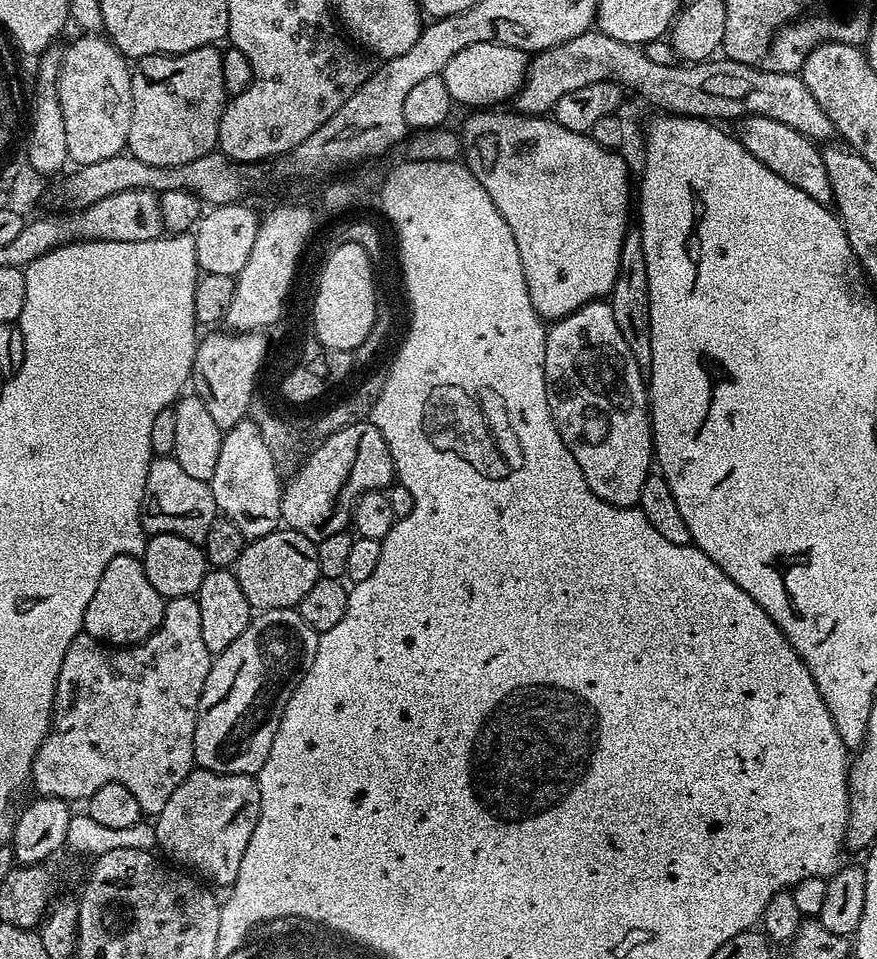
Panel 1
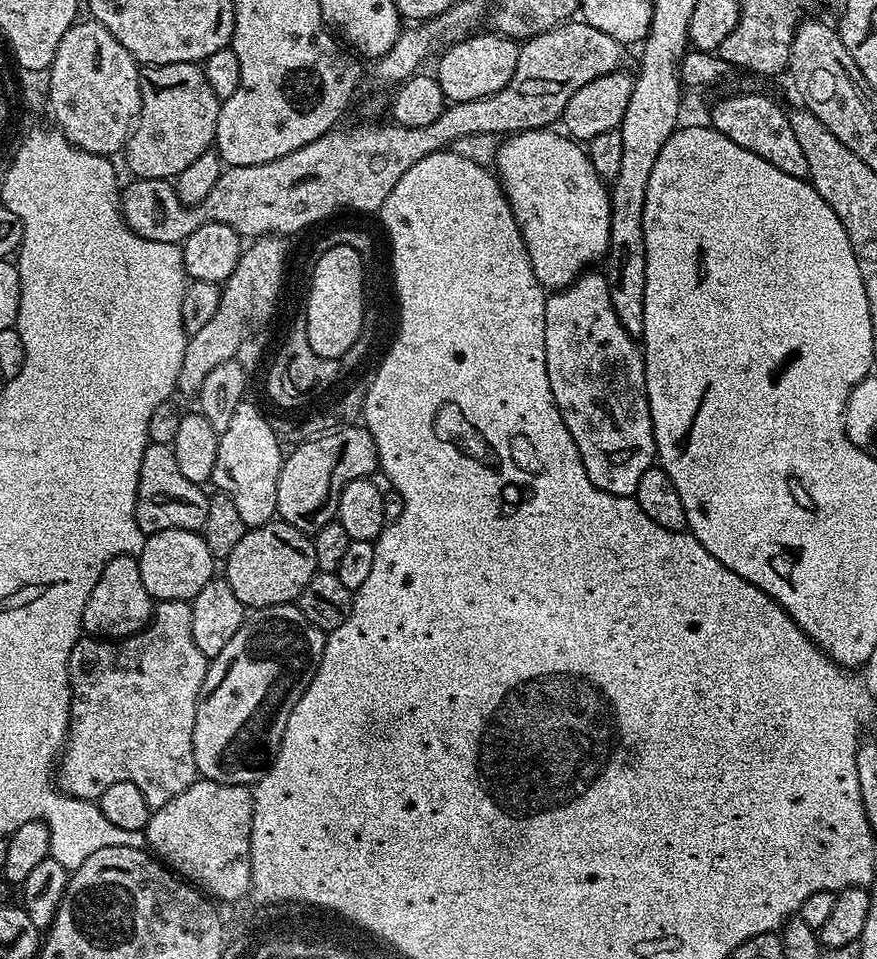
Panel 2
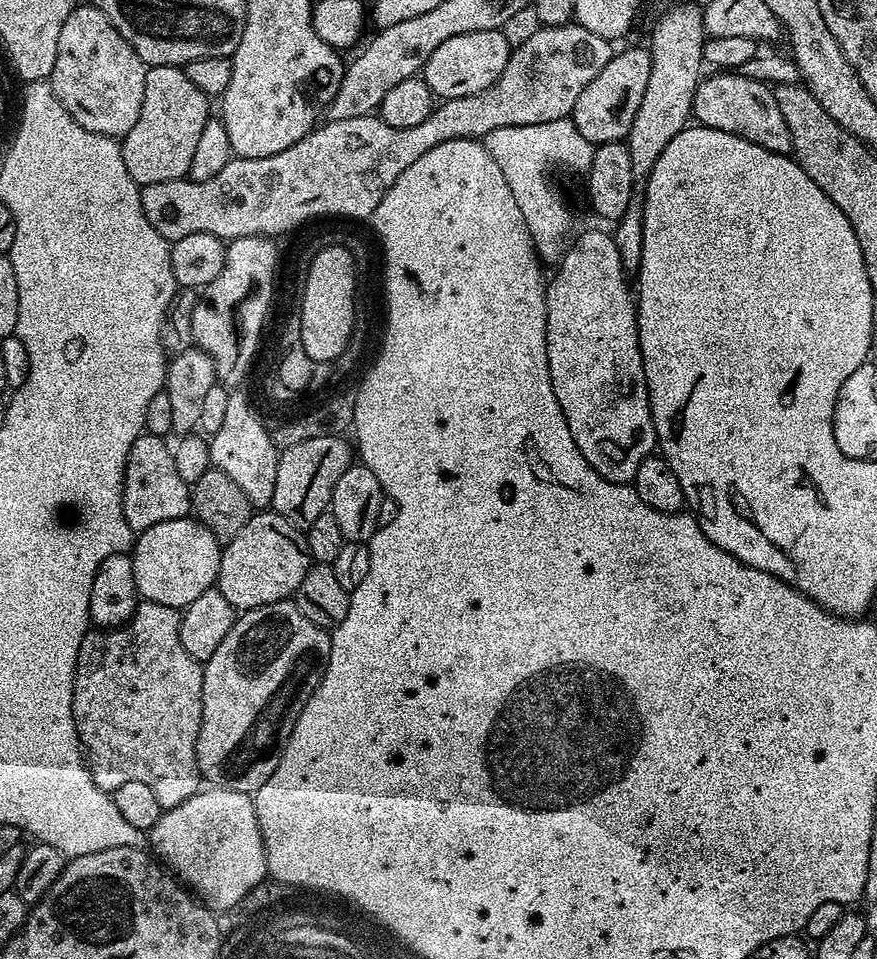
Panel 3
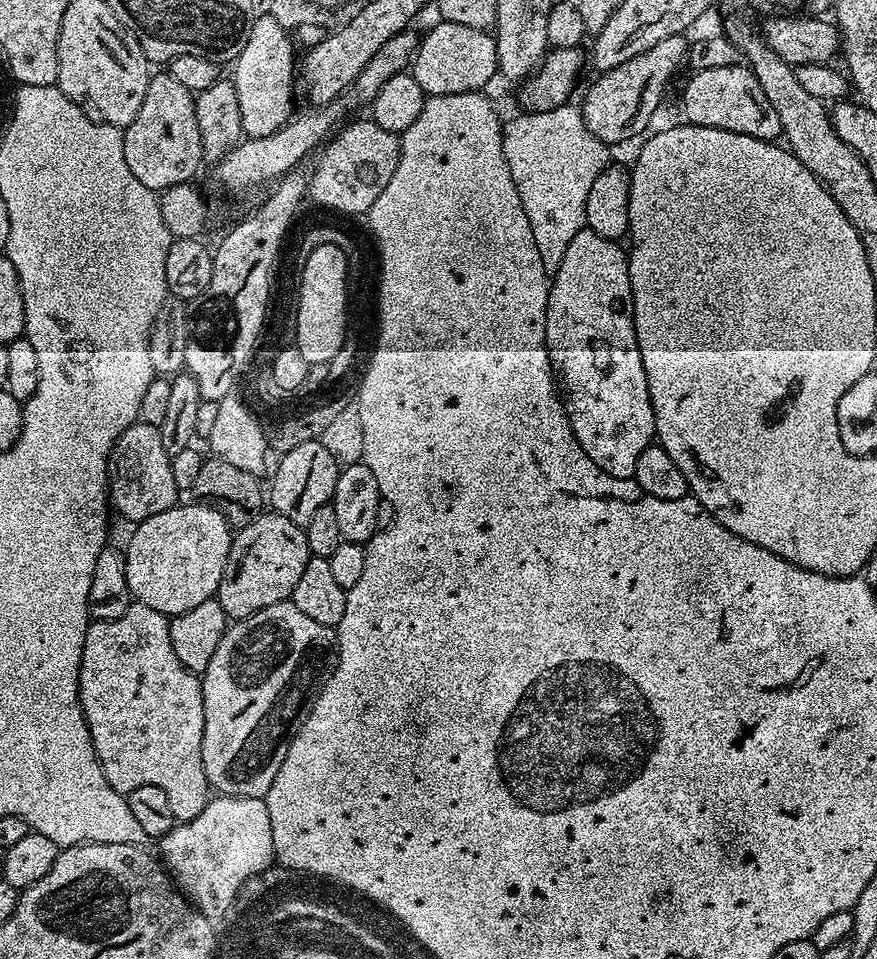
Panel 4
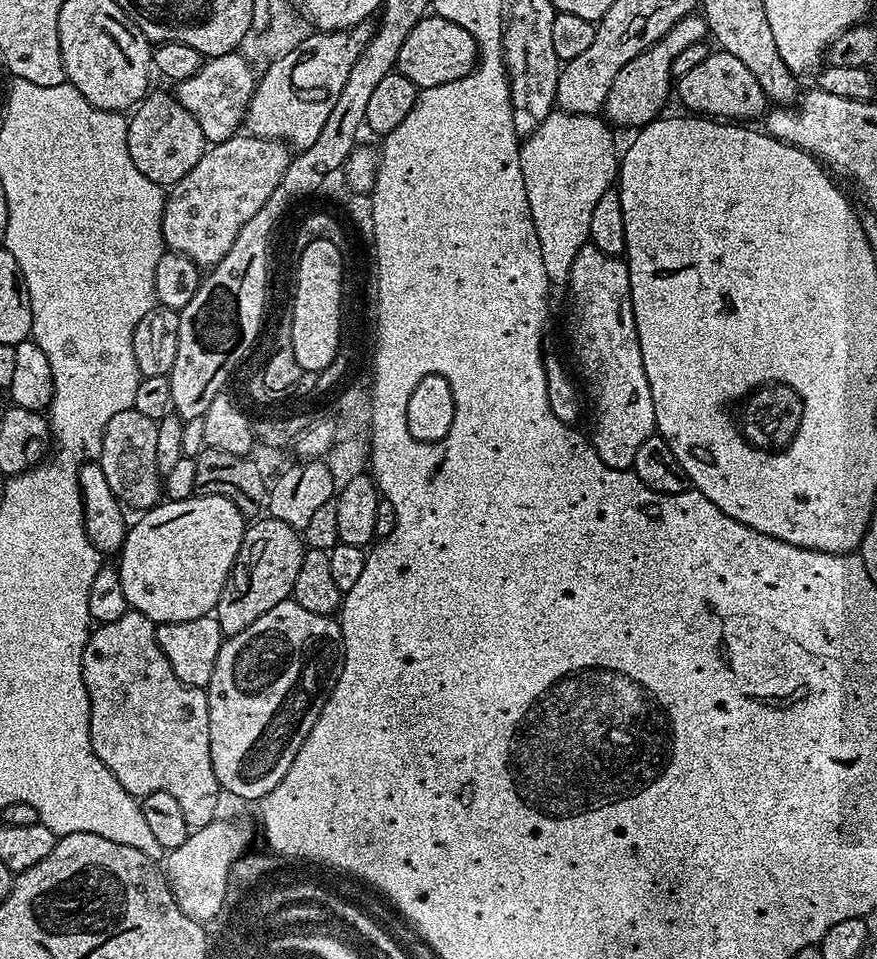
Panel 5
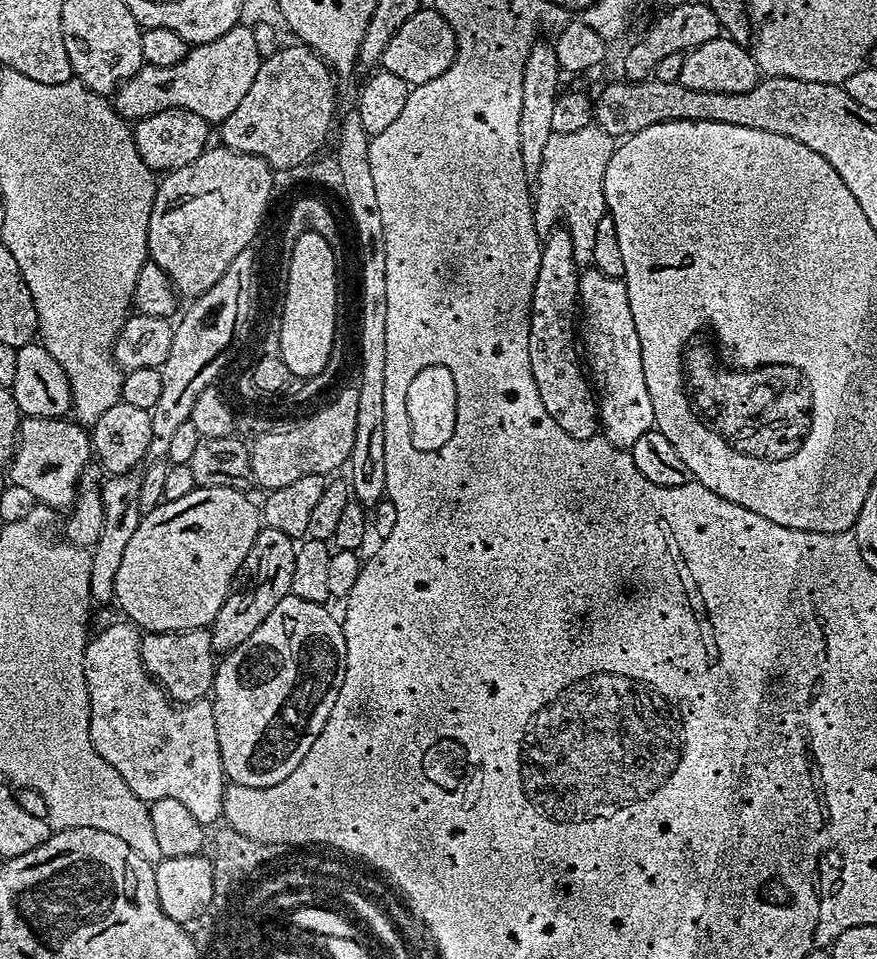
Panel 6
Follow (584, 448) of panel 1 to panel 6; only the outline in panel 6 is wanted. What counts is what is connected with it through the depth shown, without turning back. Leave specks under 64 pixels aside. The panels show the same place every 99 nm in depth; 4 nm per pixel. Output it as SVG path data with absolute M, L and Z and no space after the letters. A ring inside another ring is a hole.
M591 266L585 267L580 272L578 308L582 313L582 327L578 336L582 341L582 352L586 357L591 379L598 389L598 411L603 439L619 448L631 450L634 442L642 438L642 434L653 431L654 406L650 403L650 390L646 390L646 373L642 370L642 346L638 342L638 330L634 327L634 318L630 315L630 298L626 294L623 279L602 274Z

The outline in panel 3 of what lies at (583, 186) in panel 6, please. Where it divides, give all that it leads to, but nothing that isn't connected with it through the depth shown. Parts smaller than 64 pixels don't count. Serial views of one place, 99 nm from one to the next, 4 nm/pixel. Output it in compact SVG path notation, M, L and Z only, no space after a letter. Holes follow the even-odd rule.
M569 117L533 126L506 126L492 130L482 138L482 143L505 175L506 184L535 243L536 255L543 263L555 263L564 250L562 242L570 228L570 210L557 190L550 187L548 174L560 167L580 173L587 171L595 145L578 133Z

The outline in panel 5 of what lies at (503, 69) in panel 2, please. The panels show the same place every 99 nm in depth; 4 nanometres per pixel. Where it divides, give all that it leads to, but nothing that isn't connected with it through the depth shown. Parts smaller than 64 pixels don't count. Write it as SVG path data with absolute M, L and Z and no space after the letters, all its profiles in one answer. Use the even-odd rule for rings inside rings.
M425 14L410 30L406 42L402 43L395 71L410 78L417 89L423 90L430 86L446 86L446 82L458 82L458 78L472 72L477 59L478 49L470 30L462 30L458 22L450 22L435 14Z

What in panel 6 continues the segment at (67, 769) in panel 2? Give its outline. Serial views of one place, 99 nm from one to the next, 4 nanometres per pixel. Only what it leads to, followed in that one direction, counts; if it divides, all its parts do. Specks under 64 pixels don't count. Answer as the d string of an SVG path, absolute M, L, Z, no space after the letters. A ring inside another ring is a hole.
M120 618L117 624L106 625L97 636L95 633L88 641L84 651L84 673L86 674L86 686L90 698L90 742L94 742L94 750L98 750L98 754L102 754L102 758L106 758L106 762L110 762L110 766L114 766L114 770L118 770L118 774L122 774L122 782L126 782L126 786L130 786L130 790L134 790L134 794L138 794L140 800L151 802L158 798L175 798L177 802L182 802L182 806L186 806L186 810L190 810L190 814L194 814L194 818L198 818L200 824L211 826L216 819L219 821L223 817L224 790L226 787L222 754L218 750L218 730L214 726L214 710L211 699L195 700L189 704L177 704L175 700L171 700L168 693L153 680L152 675L148 673L142 662L140 657L141 635L141 629L137 628L135 624Z

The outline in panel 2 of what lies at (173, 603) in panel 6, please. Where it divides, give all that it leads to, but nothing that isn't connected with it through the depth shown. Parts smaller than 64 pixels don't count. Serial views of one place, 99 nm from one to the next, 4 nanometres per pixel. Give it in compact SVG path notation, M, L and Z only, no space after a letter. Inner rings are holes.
M162 530L153 532L147 537L138 554L140 573L146 590L152 596L153 601L161 600L186 600L191 602L214 578L218 568L217 557L210 554L210 546L206 546L203 535L200 532L190 530Z

